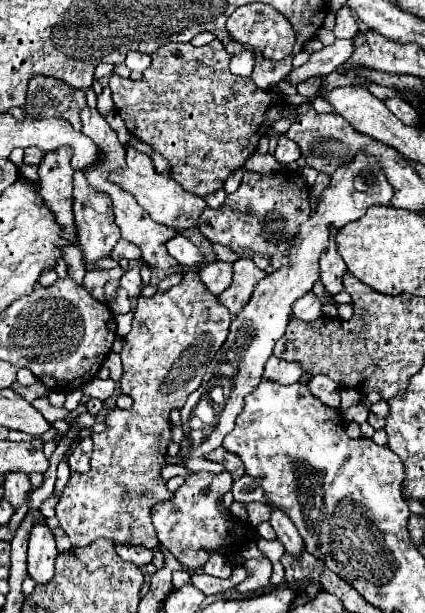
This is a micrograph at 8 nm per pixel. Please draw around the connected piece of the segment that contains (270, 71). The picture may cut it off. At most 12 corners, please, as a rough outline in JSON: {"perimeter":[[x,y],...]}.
{"perimeter":[[258,52],[251,78],[275,88],[289,72],[291,58],[273,62]]}

